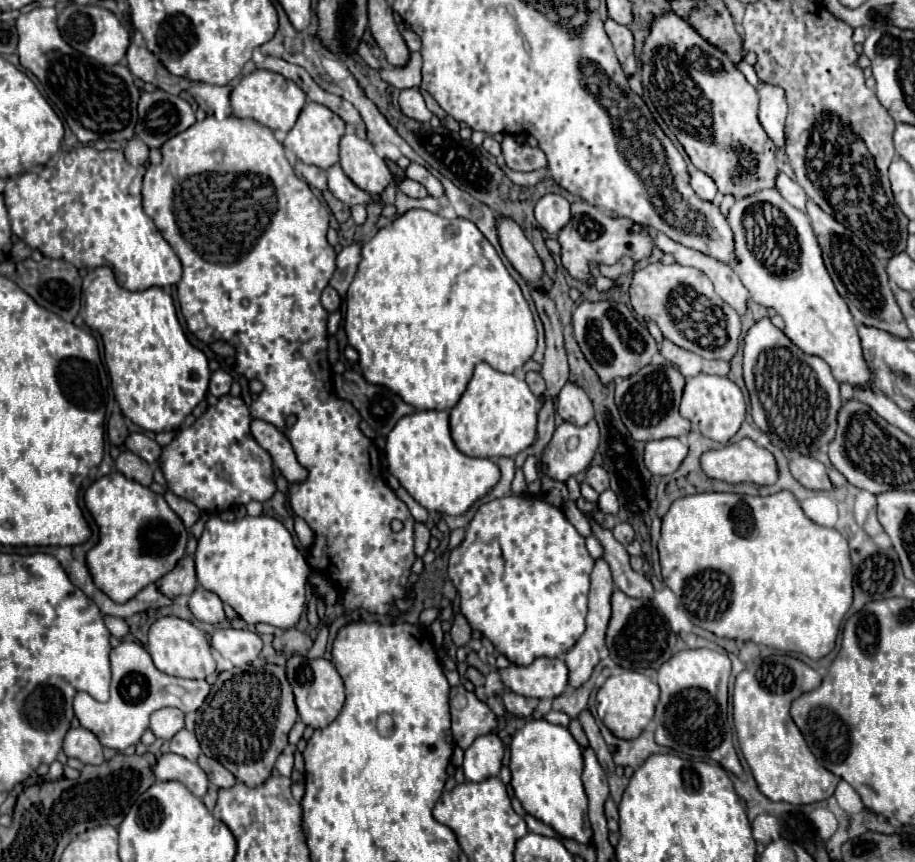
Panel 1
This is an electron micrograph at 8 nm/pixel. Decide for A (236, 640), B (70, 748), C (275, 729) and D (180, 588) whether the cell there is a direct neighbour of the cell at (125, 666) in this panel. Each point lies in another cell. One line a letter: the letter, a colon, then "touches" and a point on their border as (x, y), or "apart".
A: apart
B: touches (95, 736)
C: touches (205, 698)
D: apart

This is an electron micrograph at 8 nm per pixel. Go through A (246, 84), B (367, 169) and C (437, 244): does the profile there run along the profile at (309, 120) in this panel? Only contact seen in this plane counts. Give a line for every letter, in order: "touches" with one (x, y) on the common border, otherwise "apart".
A: touches (297, 118)
B: touches (338, 148)
C: apart

